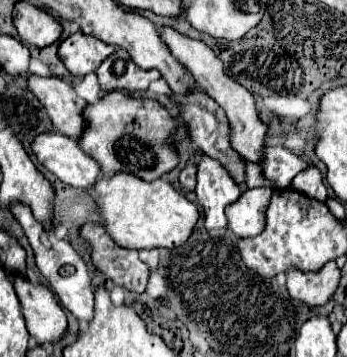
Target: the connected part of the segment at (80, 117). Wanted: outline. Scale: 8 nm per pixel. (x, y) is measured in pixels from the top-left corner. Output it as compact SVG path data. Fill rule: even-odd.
M30 75L28 87L46 107L58 133L68 135L72 139L82 137L86 127L84 109L88 107L88 103L76 95L74 87L68 81L60 77Z

